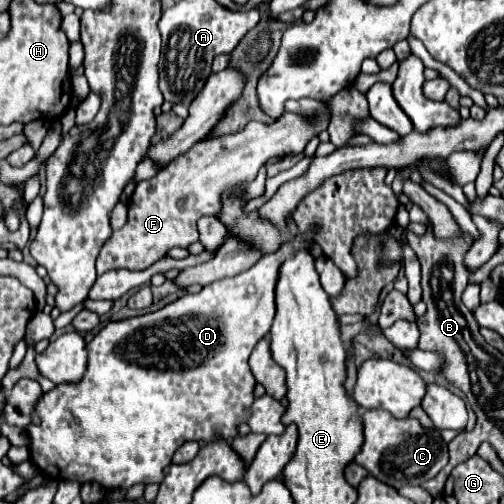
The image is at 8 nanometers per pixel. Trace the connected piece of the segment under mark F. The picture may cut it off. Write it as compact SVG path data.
M284 113L272 125L250 121L240 133L210 137L194 145L188 153L180 155L152 179L136 185L128 203L126 225L112 233L98 255L98 275L110 269L142 271L162 259L172 247L192 245L199 240L198 219L204 215L216 215L220 211L220 195L224 191L253 181L258 169L274 157L286 159L292 155L302 155L308 141L326 131L328 123L330 115L326 113L312 117Z

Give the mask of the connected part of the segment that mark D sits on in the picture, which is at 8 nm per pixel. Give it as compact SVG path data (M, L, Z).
M300 233L296 239L290 241L290 245L284 245L278 253L272 255L264 255L260 261L256 261L248 271L236 275L236 277L228 277L228 279L220 279L214 281L210 285L206 285L200 293L190 295L186 293L184 297L180 297L178 301L162 307L160 311L154 313L146 313L140 317L132 317L132 319L124 319L124 321L110 321L88 345L88 369L82 377L80 383L62 383L56 385L50 393L44 393L36 405L36 413L42 419L40 425L30 425L28 427L28 435L30 435L30 449L32 449L32 461L52 479L60 481L60 479L74 479L80 483L86 481L94 481L100 483L106 489L130 489L136 483L160 483L164 477L164 467L168 467L172 463L172 455L176 453L176 449L180 445L184 445L186 441L198 441L198 443L210 443L216 439L234 439L238 435L238 425L246 423L250 417L250 407L254 401L254 387L256 387L256 379L250 371L248 365L248 357L254 349L254 345L266 337L270 333L272 321L274 321L274 287L276 287L276 279L278 279L278 269L282 265L284 259L288 259L294 249L306 249L308 247L308 239L312 239L312 235L308 233Z

